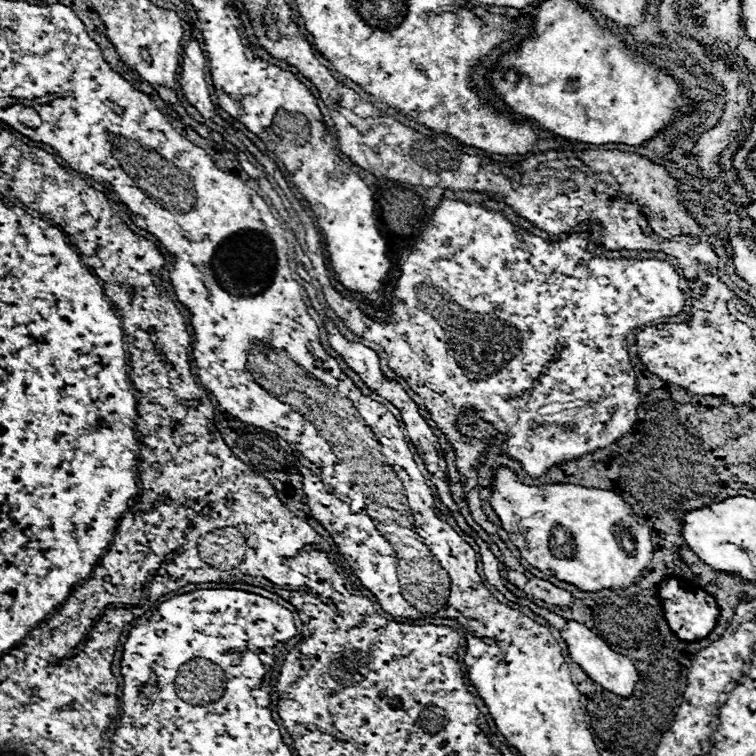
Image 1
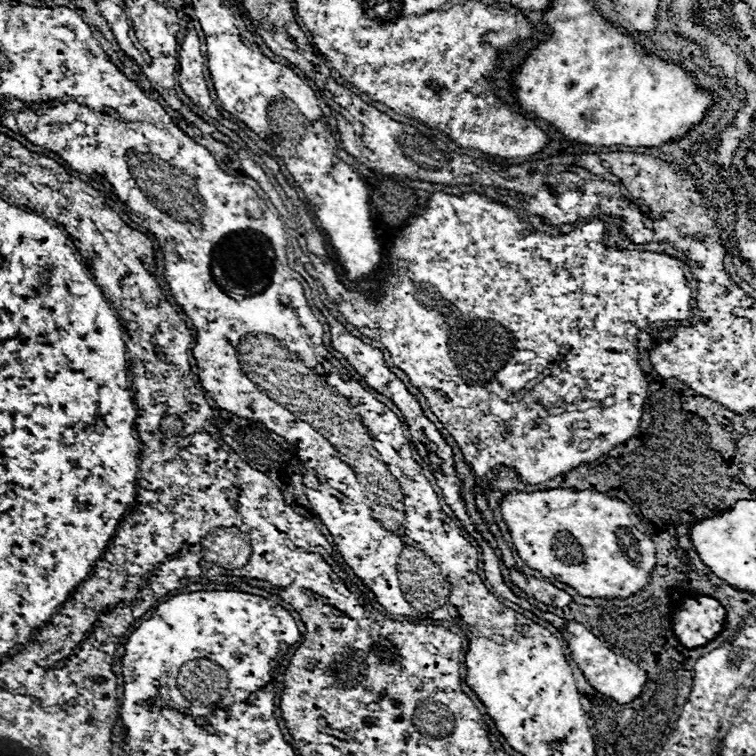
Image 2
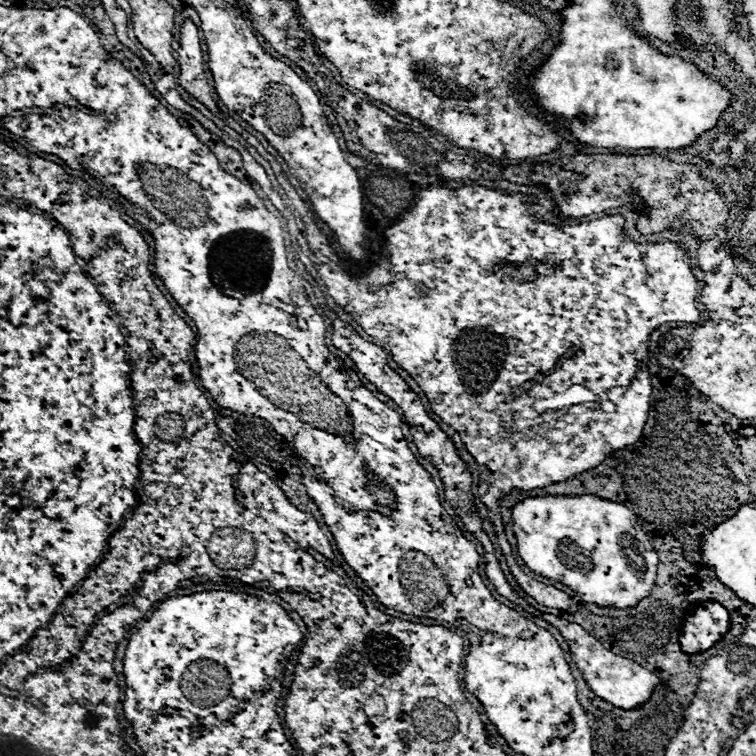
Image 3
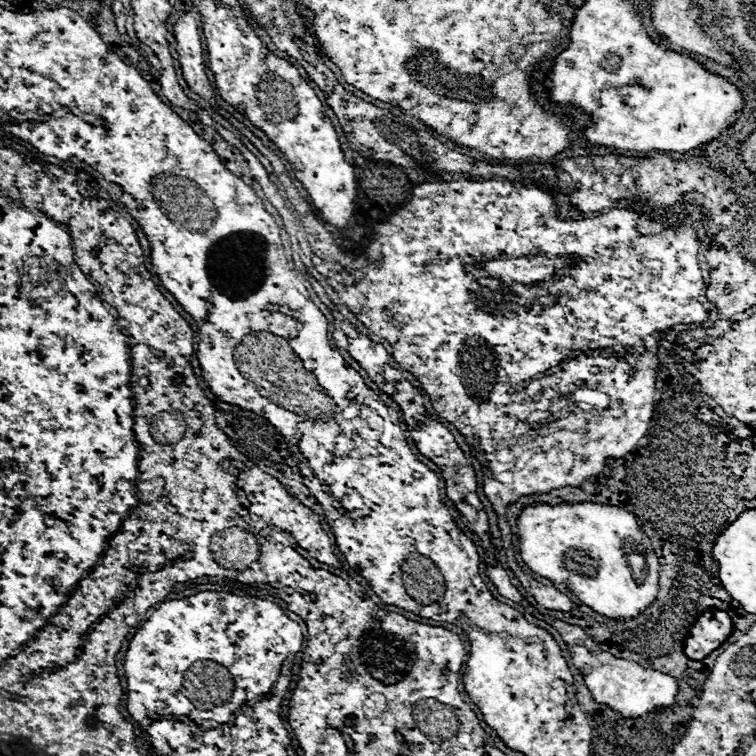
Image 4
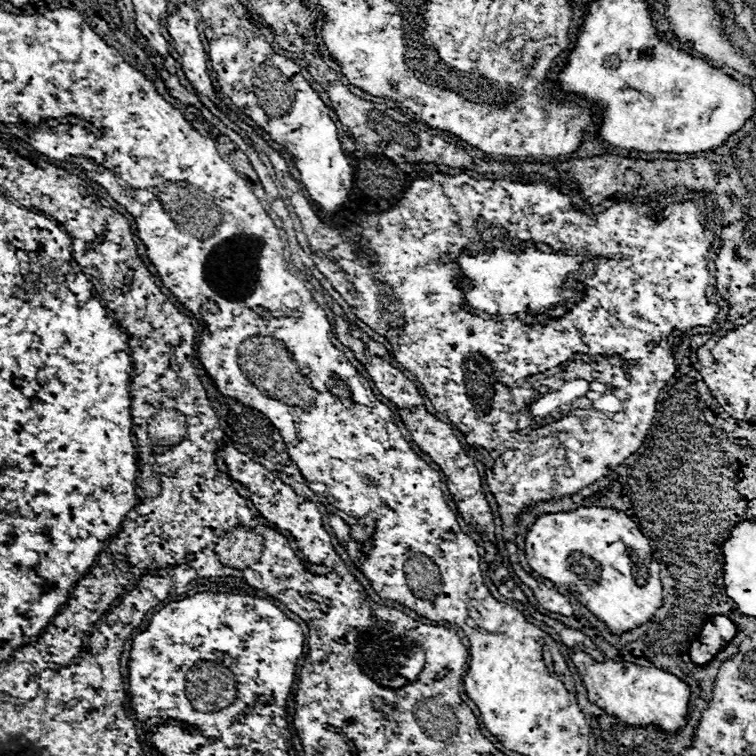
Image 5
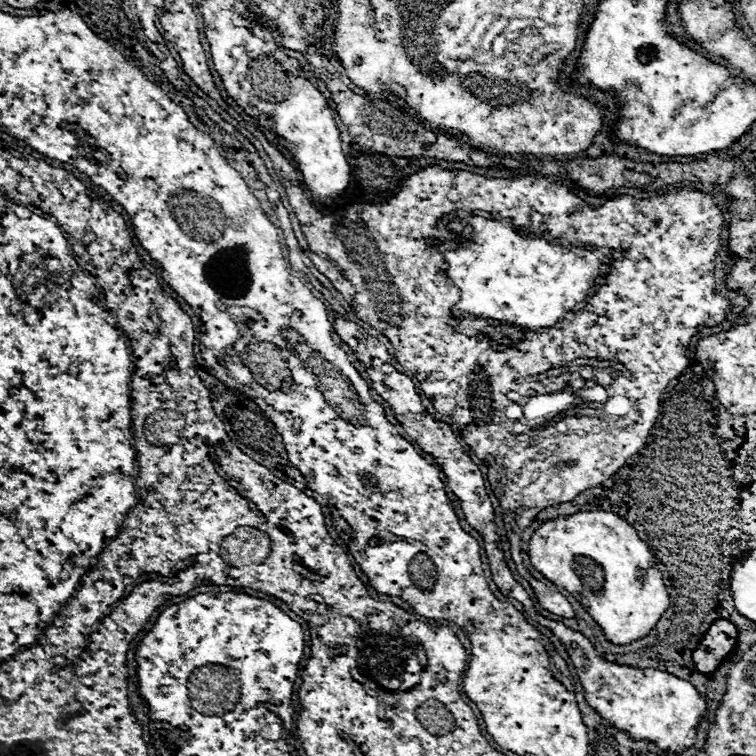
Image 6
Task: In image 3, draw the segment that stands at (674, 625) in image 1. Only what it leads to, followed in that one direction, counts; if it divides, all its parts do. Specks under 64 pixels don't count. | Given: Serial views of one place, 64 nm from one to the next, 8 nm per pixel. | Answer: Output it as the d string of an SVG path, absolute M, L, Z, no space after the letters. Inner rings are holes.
M716 602L700 604L686 616L680 644L686 654L700 654L712 648L730 630L730 616L724 606Z

